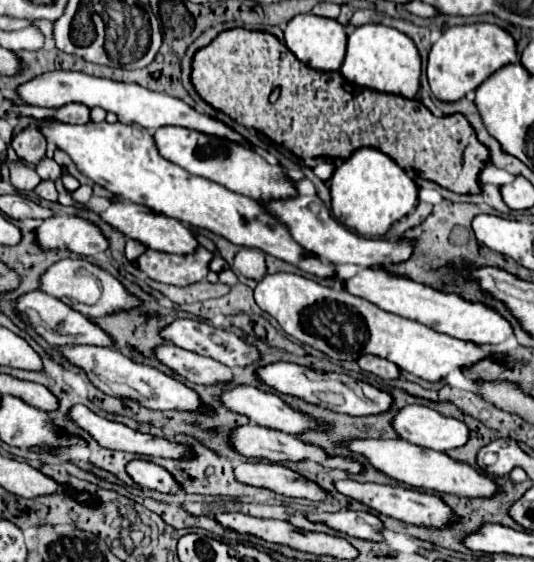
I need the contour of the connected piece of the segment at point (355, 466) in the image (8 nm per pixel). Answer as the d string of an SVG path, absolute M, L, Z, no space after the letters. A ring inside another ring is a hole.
M246 424L246 426L236 426L230 430L230 436L228 436L228 444L242 456L246 458L264 458L264 460L270 460L270 462L286 462L286 460L312 460L312 462L318 462L322 466L328 466L328 468L338 468L338 470L348 470L352 474L360 472L362 466L358 462L352 462L348 458L342 458L342 456L334 456L334 458L328 458L322 448L316 448L316 446L310 446L310 444L304 444L300 442L296 436L292 434L284 434L284 432L278 432L278 430L270 430L270 428L264 428L264 426L256 426L256 424Z

